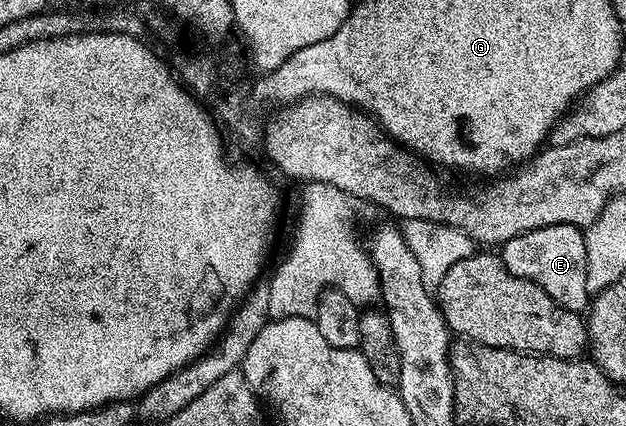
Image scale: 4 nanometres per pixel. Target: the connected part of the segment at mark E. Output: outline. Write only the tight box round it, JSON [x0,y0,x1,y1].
[500,222,592,312]

